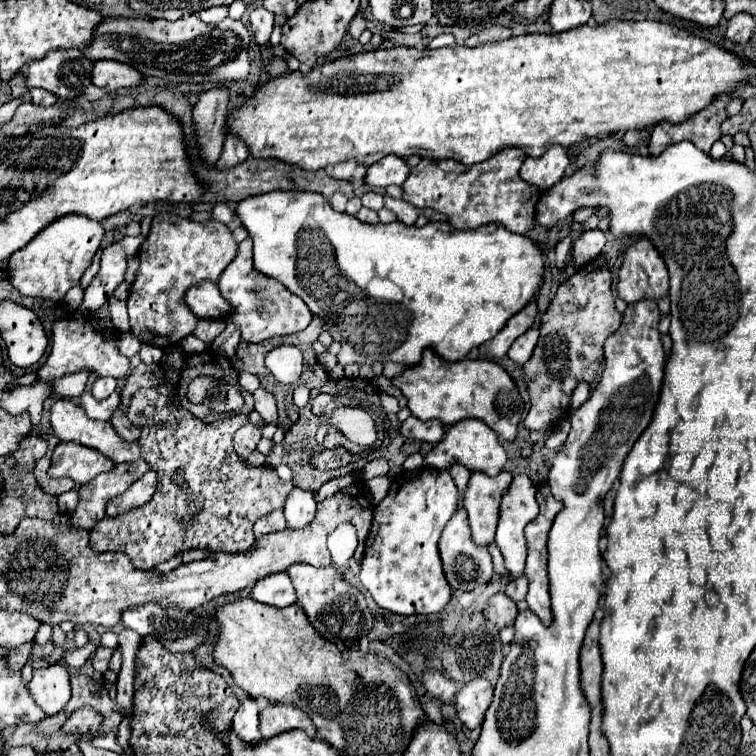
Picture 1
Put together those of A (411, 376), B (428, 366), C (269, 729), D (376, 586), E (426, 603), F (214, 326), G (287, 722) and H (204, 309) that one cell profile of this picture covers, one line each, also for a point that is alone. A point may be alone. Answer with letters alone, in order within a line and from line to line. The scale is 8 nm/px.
A B
C G
D E
F
H

